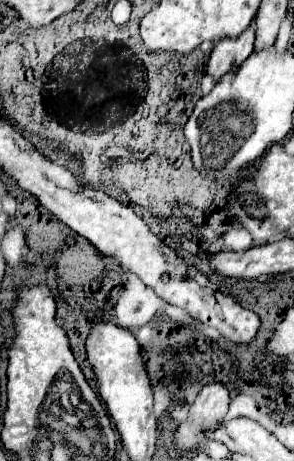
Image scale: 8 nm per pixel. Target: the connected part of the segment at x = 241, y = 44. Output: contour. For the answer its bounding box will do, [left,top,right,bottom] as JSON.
[206,27,254,83]

